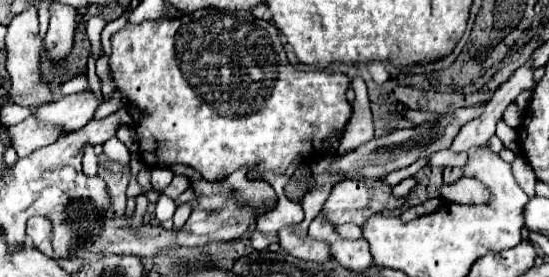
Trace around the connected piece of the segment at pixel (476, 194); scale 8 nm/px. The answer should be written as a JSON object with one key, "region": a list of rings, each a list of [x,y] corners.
{"region":[[[459,179],[453,185],[443,185],[441,187],[443,199],[449,199],[453,203],[461,205],[473,205],[473,203],[483,203],[489,201],[491,193],[487,193],[487,187],[481,181],[475,179]]]}

